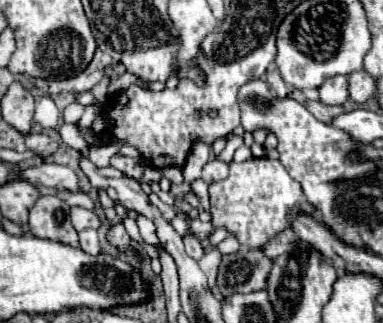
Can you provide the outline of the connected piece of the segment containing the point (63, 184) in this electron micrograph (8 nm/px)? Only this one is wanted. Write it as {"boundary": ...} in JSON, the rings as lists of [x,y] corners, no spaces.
{"boundary":[[[43,161],[41,165],[25,169],[21,173],[21,177],[31,181],[33,185],[41,183],[41,185],[45,185],[49,189],[57,189],[57,191],[71,191],[71,193],[79,193],[81,191],[75,171],[65,167],[65,165],[57,165],[57,163]]]}

